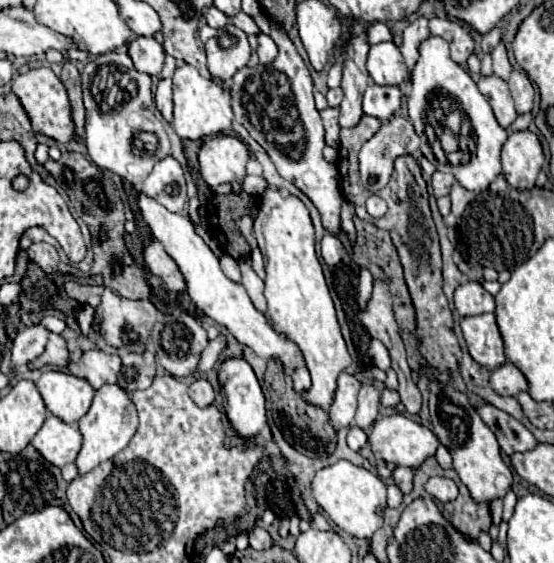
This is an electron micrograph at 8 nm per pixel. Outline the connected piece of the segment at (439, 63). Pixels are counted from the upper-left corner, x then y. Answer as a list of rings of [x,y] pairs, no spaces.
[[[428,38],[422,42],[420,46],[420,58],[416,62],[416,68],[414,68],[414,74],[412,74],[412,82],[410,88],[410,94],[408,95],[408,114],[409,119],[414,126],[416,134],[421,140],[427,140],[424,133],[425,129],[425,112],[428,108],[430,100],[437,96],[452,96],[460,106],[462,110],[468,114],[470,122],[472,122],[472,130],[474,130],[474,136],[476,136],[476,156],[470,160],[470,164],[460,164],[460,166],[438,166],[442,172],[450,172],[454,174],[454,178],[466,188],[466,190],[472,190],[476,194],[484,192],[496,176],[502,174],[502,168],[500,168],[500,150],[508,138],[506,130],[496,122],[494,118],[494,112],[488,104],[488,100],[480,94],[478,86],[474,84],[474,80],[470,78],[468,70],[460,64],[456,64],[452,58],[450,58],[450,50],[448,50],[448,42],[444,38]]]

